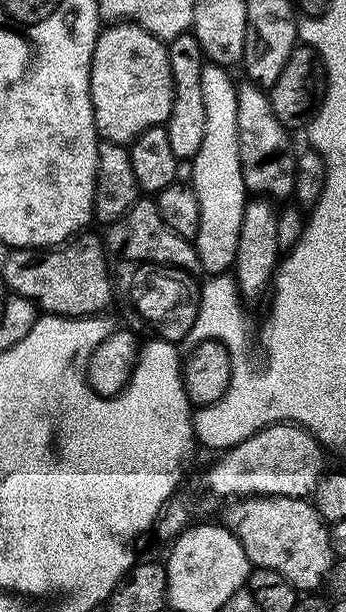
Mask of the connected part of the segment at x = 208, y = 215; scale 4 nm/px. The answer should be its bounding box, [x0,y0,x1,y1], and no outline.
[192,97,248,275]

